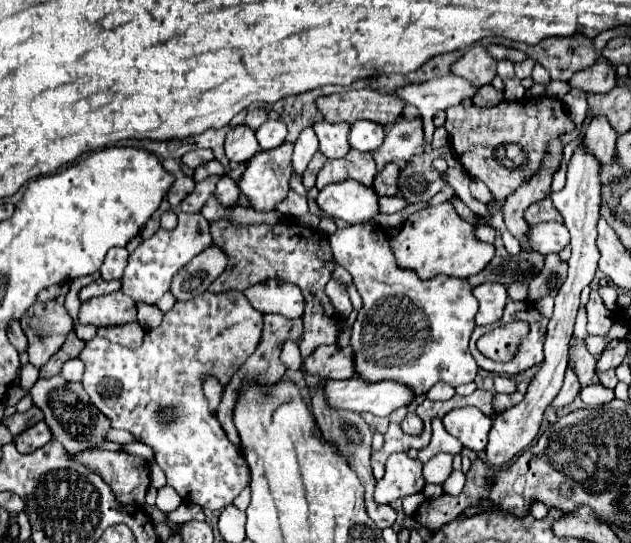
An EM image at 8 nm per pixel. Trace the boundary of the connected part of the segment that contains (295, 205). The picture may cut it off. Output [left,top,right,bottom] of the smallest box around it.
[277,190,309,216]

